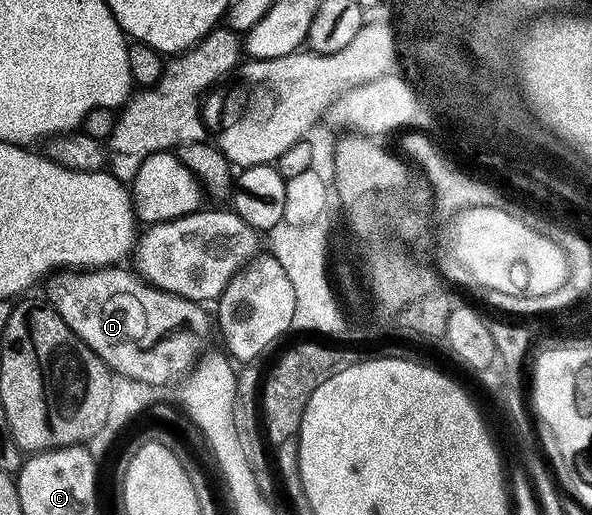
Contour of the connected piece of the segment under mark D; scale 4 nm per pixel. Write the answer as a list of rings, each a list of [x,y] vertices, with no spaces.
[[[122,265],[55,271],[45,280],[45,287],[45,302],[56,309],[60,317],[64,317],[64,325],[68,325],[68,329],[72,329],[72,333],[76,333],[76,337],[80,337],[80,341],[92,349],[92,353],[103,359],[115,376],[134,378],[162,389],[165,388],[165,383],[170,383],[173,379],[181,380],[207,350],[210,327],[212,331],[211,312],[209,315],[201,302],[154,287],[133,270],[125,271]]]

